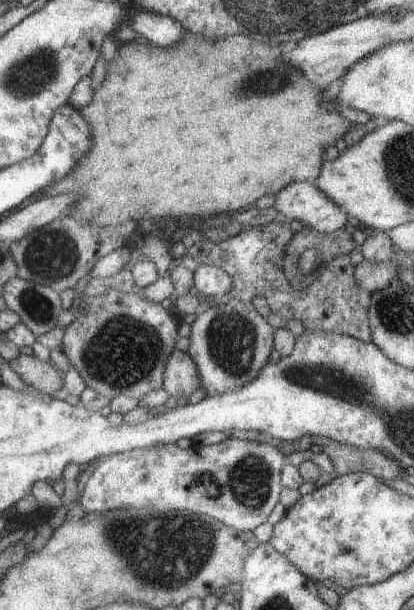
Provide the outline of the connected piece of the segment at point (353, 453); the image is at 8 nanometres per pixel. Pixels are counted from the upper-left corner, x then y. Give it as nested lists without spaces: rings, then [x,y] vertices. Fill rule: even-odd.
[[[324,437],[314,438],[314,444],[321,446],[322,452],[331,460],[336,475],[367,472],[380,480],[398,479],[397,462],[382,451],[361,450]]]

